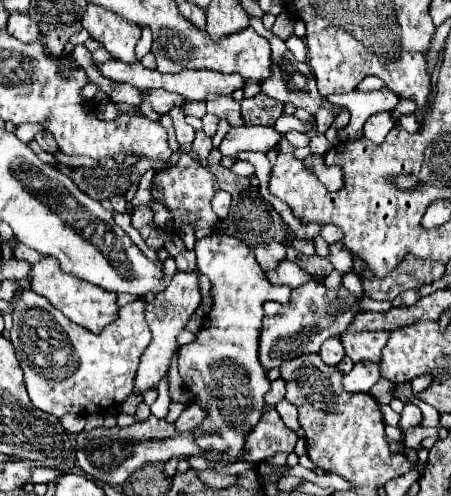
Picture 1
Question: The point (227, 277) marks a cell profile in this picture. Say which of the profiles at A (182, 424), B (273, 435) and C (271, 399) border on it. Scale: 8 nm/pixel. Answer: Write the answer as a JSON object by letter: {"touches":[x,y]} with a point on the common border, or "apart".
{"A":{"touches":[204,417]},"B":{"touches":[248,432]},"C":{"touches":[265,394]}}

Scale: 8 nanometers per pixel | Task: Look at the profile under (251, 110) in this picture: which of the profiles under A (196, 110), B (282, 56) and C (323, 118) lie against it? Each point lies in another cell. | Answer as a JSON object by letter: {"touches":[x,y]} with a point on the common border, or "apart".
{"A":"apart","B":{"touches":[272,98]},"C":"apart"}

